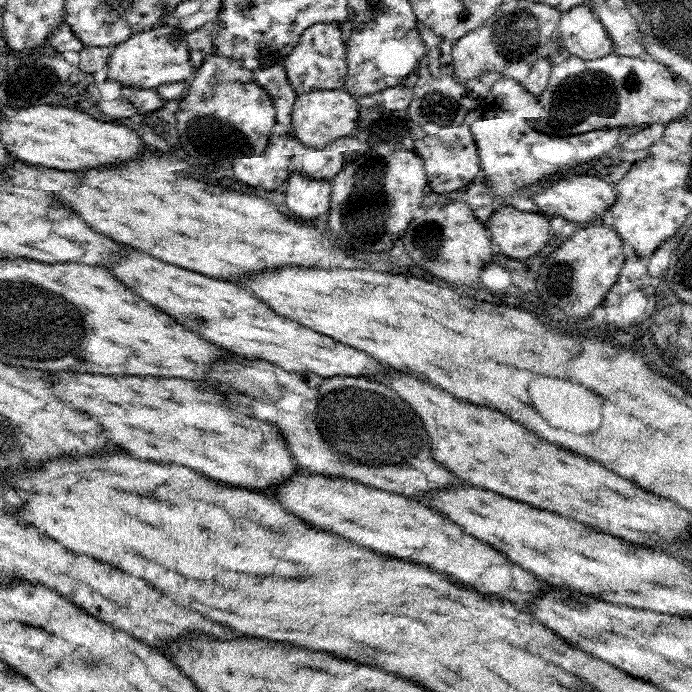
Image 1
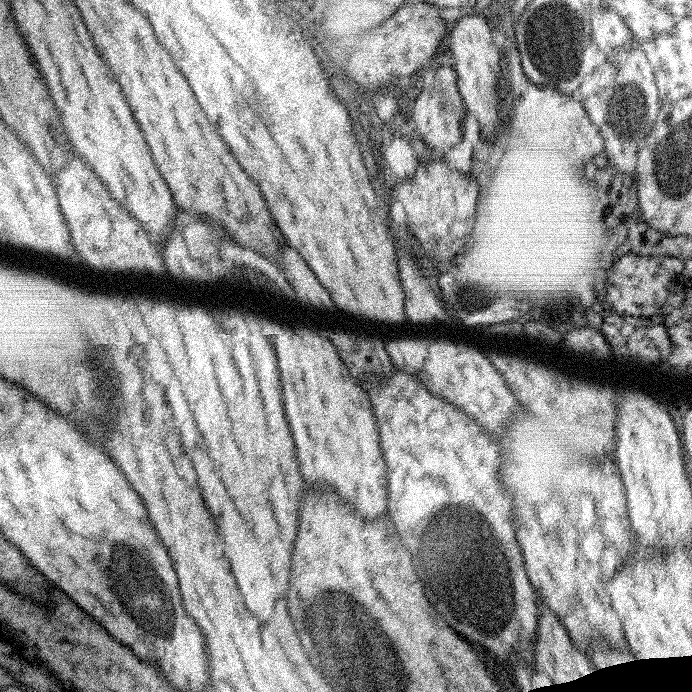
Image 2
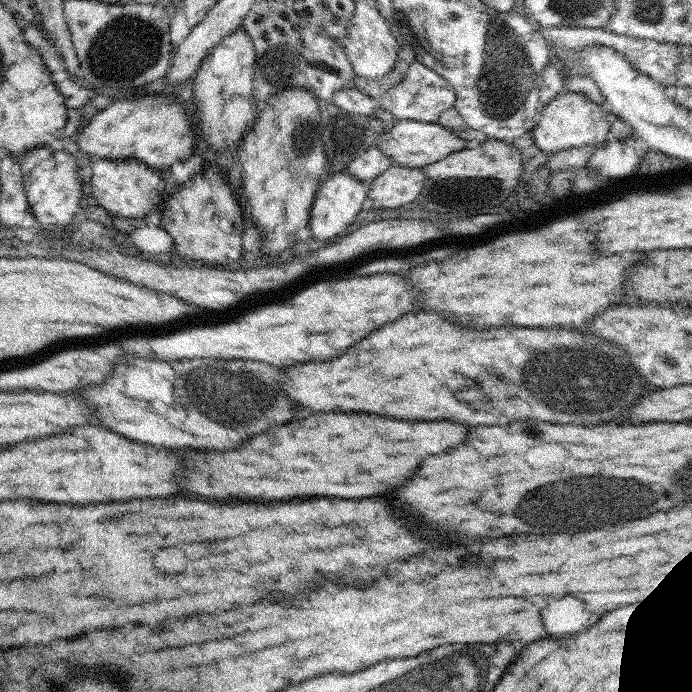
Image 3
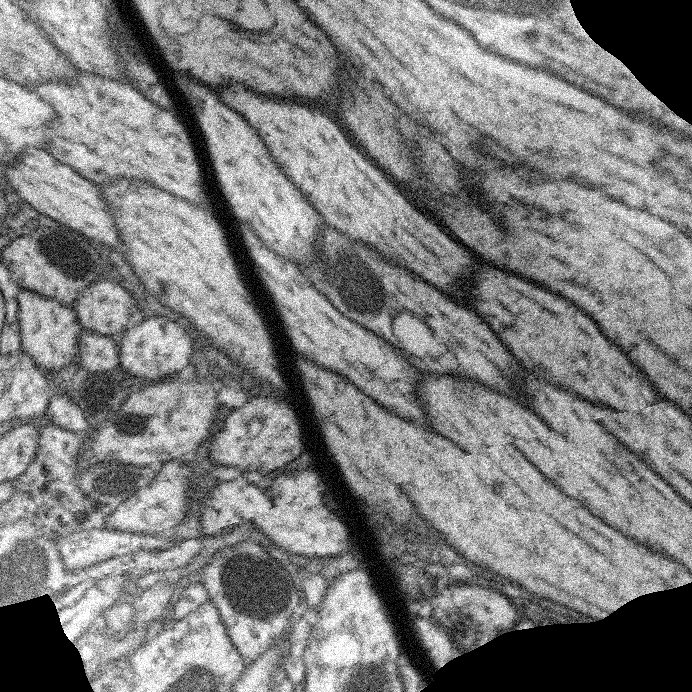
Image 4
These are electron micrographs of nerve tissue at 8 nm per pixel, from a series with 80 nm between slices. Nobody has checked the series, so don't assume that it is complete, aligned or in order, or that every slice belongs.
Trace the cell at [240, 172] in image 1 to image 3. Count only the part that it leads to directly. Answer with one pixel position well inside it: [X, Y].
[396, 187]

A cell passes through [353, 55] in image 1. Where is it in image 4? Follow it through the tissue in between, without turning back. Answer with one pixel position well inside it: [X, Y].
[3, 461]

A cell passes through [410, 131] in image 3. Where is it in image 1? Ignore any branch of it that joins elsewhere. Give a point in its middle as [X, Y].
[320, 118]

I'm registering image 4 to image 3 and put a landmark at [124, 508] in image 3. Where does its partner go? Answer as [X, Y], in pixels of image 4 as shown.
[529, 272]

